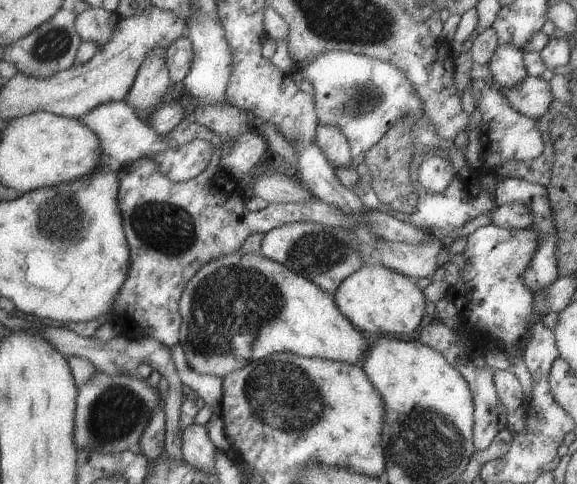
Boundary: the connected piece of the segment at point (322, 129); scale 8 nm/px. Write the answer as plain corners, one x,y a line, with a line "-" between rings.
318,123
314,142
333,169
351,165
349,142
336,125

